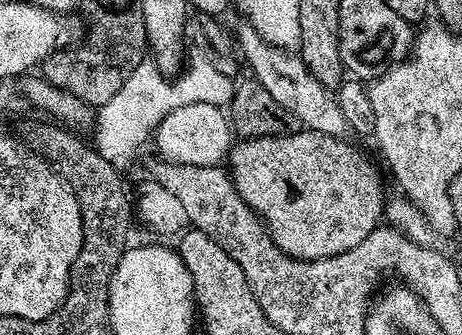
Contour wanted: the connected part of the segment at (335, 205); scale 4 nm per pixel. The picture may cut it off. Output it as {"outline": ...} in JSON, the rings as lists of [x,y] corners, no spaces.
{"outline":[[[303,127],[298,133],[249,137],[232,144],[231,184],[267,226],[276,247],[290,257],[316,261],[341,255],[380,228],[384,220],[383,181],[348,141]]]}

